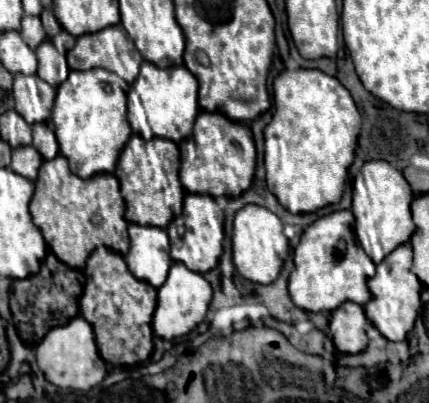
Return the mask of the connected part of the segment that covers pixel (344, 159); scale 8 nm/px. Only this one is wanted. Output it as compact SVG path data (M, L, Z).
M284 70L274 78L274 116L264 130L266 184L278 202L292 214L306 214L336 204L342 198L344 182L354 160L360 135L360 112L354 108L350 92L332 76L320 70Z

